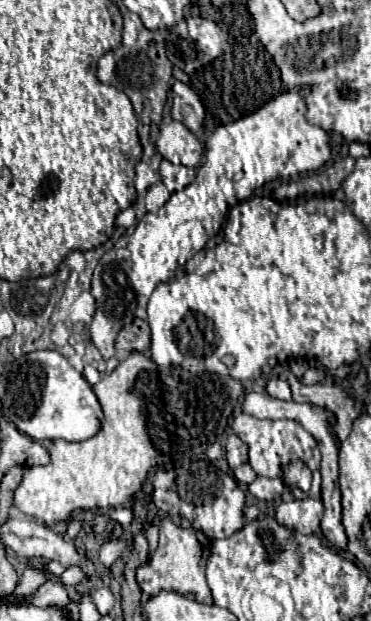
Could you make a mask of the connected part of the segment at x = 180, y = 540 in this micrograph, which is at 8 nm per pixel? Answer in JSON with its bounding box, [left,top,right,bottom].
[136,517,212,605]

